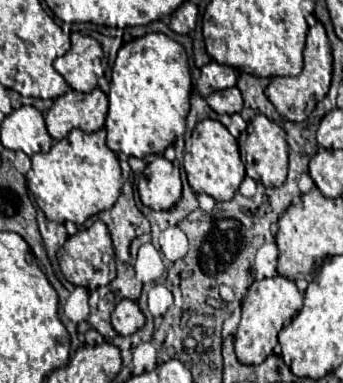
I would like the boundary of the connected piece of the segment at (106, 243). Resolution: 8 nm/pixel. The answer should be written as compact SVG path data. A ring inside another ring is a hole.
M97 220L91 228L79 230L75 236L69 236L67 242L59 248L59 266L63 276L75 284L83 286L87 290L95 290L99 286L107 286L115 278L115 260L113 260L113 244L107 226Z

